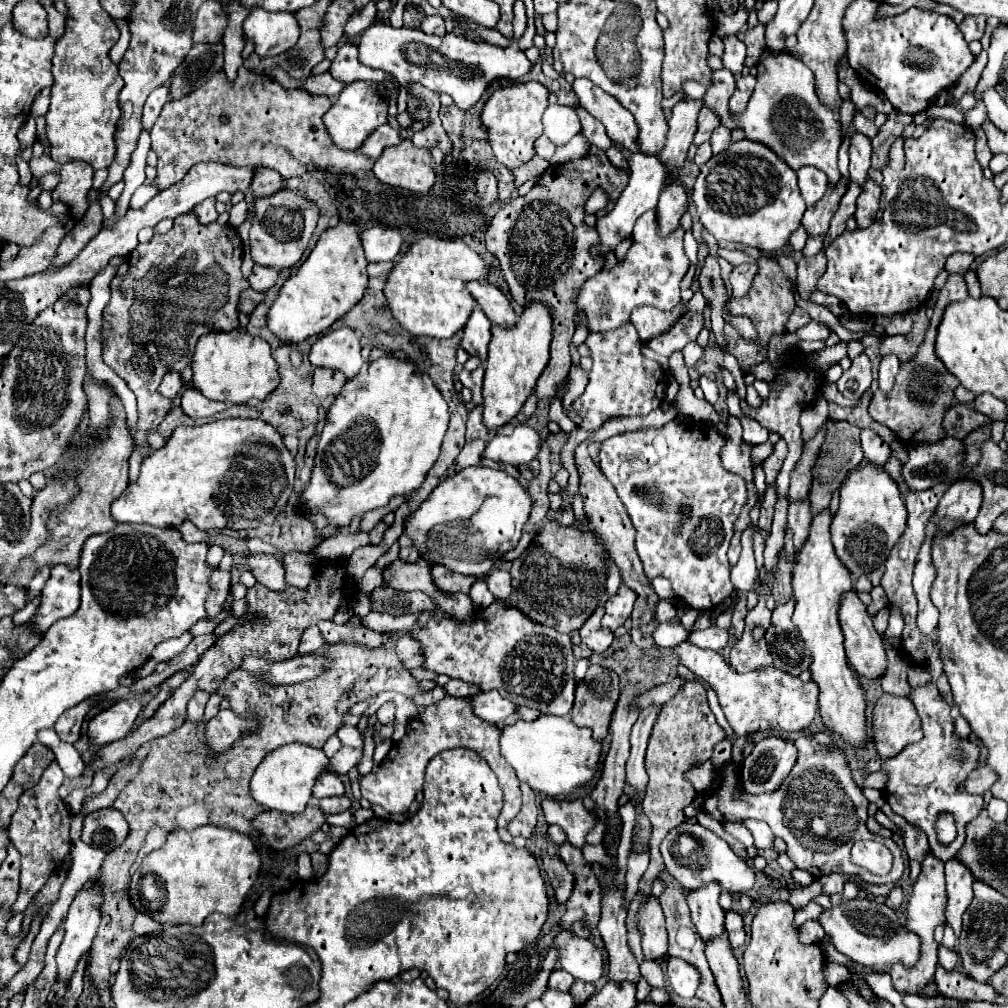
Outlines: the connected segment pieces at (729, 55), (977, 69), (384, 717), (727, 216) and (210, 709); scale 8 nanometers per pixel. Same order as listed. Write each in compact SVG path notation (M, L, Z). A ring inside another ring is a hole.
M724 36L724 56L722 56L724 66L730 72L740 74L744 70L744 60L746 60L746 46L736 36Z
M982 52L982 54L978 54L976 56L976 60L974 60L974 64L960 76L960 80L952 86L952 96L954 96L954 100L958 100L964 92L972 92L974 88L976 88L976 84L978 84L978 80L980 80L980 74L982 74L982 70L984 70L984 66L986 66L986 60L988 60L988 56L986 56L986 52Z
M386 702L386 704L382 704L382 706L378 708L376 718L378 718L378 722L380 722L380 724L394 724L394 720L396 720L394 712L396 712L394 702Z
M748 138L730 144L728 150L712 156L700 168L692 200L700 222L718 242L742 242L762 252L784 248L806 210L796 184L796 172L774 150Z
M212 694L208 704L206 704L206 712L204 712L204 720L210 720L212 716L216 716L216 712L220 710L220 702L224 700L222 694Z

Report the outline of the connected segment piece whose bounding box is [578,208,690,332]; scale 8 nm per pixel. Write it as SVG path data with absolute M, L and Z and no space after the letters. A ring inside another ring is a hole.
M648 210L648 214L642 214L636 222L634 228L634 244L626 254L626 260L622 264L616 264L610 272L602 270L598 272L594 278L588 278L586 284L580 290L578 296L578 310L584 310L588 316L588 328L590 332L610 332L616 328L622 328L630 322L630 312L638 306L654 306L654 308L664 308L664 310L672 310L678 302L680 302L680 282L684 278L684 274L690 268L690 260L684 254L684 244L682 244L682 236L684 230L678 228L676 232L672 232L672 236L668 238L660 238L656 234L656 210Z

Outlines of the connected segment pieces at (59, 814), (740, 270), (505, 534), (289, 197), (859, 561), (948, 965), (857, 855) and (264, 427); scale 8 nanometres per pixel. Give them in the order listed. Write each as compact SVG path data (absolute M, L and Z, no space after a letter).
M56 758L44 768L42 778L18 800L18 810L12 816L8 835L21 855L20 890L12 906L12 912L24 912L32 896L46 884L46 880L58 872L64 856L70 852L70 820L72 812L58 796L58 788L64 780Z
M738 264L738 266L734 266L734 270L730 274L730 284L732 284L732 296L734 298L740 298L748 292L756 272L758 272L756 264Z
M472 466L440 480L418 510L404 518L404 534L412 538L422 558L434 558L428 558L428 564L442 564L452 572L482 578L506 552L516 548L530 506L528 492L506 472Z
M288 188L272 194L272 196L264 196L264 198L254 200L250 250L252 250L252 260L256 262L256 266L252 270L252 276L248 278L250 286L254 290L258 290L258 292L268 290L276 282L278 270L292 268L300 262L300 258L302 258L302 254L310 242L310 236L316 228L318 218L320 218L318 206L310 198L300 196Z
M868 464L856 472L852 472L840 488L840 508L838 508L836 516L832 518L832 526L830 526L832 544L834 544L838 560L854 576L870 574L872 570L880 568L884 564L884 560L890 556L890 550L894 548L894 544L904 534L904 528L906 528L906 506L904 506L898 484L884 472L884 468L880 468L876 464Z
M940 946L940 948L938 948L938 962L940 962L940 966L944 966L946 970L954 970L954 966L956 966L956 962L958 962L958 954L956 954L954 950L950 950L950 948Z
M856 842L852 846L852 862L856 866L864 866L872 874L886 876L890 872L890 868L892 868L894 856L880 842Z
M228 418L228 420L216 420L216 422L208 422L208 424L202 424L202 426L178 426L168 438L166 438L166 444L152 452L144 462L142 462L142 468L140 468L140 476L138 480L130 482L128 488L124 490L124 494L112 502L112 518L122 524L122 522L144 522L144 524L150 524L150 526L160 526L160 528L166 528L166 526L180 526L184 520L190 520L194 526L198 526L200 530L210 530L210 528L220 528L220 530L242 530L242 528L258 528L262 524L272 524L278 516L278 512L286 506L288 502L288 496L292 494L292 486L294 486L294 470L296 470L296 464L294 464L294 458L292 454L288 452L288 448L282 444L282 436L270 426L266 424L264 420L250 420L250 418Z

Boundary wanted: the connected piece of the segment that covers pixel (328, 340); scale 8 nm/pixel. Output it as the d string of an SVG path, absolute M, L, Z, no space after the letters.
M350 328L326 332L326 336L318 338L310 350L310 362L314 366L338 370L350 380L328 410L326 424L318 442L318 452L314 458L314 470L310 482L300 492L298 508L306 512L322 508L326 510L326 518L332 520L338 528L350 526L352 518L358 514L366 514L374 508L386 506L388 500L396 494L408 496L410 492L420 488L428 470L440 454L440 444L450 418L448 404L438 392L438 388L432 384L432 380L428 380L428 374L420 376L416 368L412 368L412 362L400 362L390 356L378 358L370 362L364 370L360 370L364 366L360 350L360 340Z

